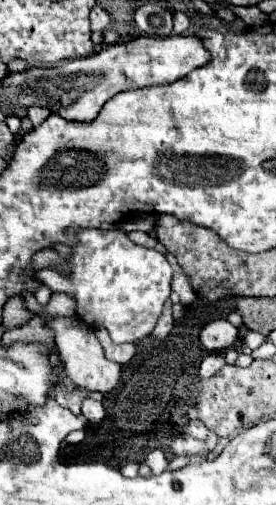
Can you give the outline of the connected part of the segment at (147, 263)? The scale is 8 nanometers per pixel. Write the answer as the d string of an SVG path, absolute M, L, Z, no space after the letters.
M78 228L78 230L74 230L74 238L78 242L70 246L72 254L64 258L64 262L68 264L68 276L56 268L44 268L44 270L38 270L34 274L34 278L40 284L48 286L52 292L70 294L76 300L76 316L92 328L104 326L113 342L124 344L146 338L154 330L156 320L162 312L162 306L170 298L170 292L172 292L174 270L172 270L170 262L166 260L166 256L160 254L158 250L142 248L142 246L130 242L128 236L120 230L84 230L84 228Z

